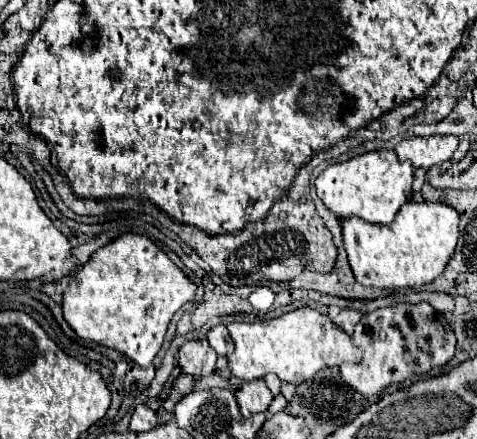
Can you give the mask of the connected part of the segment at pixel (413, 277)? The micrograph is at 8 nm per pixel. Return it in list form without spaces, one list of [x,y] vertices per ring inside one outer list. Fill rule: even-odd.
[[[406,202],[392,224],[368,224],[358,216],[344,220],[344,248],[356,280],[374,288],[418,288],[442,274],[458,244],[460,214],[446,204]]]

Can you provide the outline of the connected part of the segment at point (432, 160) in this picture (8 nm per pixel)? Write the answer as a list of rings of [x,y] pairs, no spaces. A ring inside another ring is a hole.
[[[452,134],[430,138],[408,138],[396,146],[398,160],[408,160],[414,168],[430,168],[452,158],[458,148],[458,138]]]

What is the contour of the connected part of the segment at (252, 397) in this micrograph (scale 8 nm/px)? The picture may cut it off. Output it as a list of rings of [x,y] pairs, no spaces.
[[[258,378],[254,382],[244,382],[234,394],[236,394],[242,416],[246,416],[246,418],[256,412],[266,412],[266,408],[270,406],[270,402],[274,398],[274,394],[268,390],[268,386],[262,378]]]

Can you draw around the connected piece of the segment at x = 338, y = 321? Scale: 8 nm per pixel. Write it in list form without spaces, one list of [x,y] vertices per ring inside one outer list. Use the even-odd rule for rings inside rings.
[[[344,308],[344,310],[340,310],[340,314],[334,318],[334,324],[340,326],[346,334],[352,334],[352,330],[354,330],[354,326],[358,324],[360,318],[362,318],[362,314],[360,314],[358,310],[348,310],[348,308]]]

